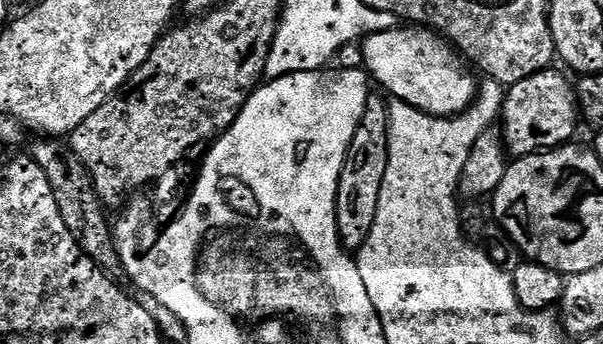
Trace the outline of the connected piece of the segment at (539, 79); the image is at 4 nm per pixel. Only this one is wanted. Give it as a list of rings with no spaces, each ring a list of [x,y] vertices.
[[[557,68],[541,70],[535,76],[527,76],[527,80],[519,80],[519,84],[504,91],[499,127],[501,126],[501,134],[505,137],[503,145],[514,159],[572,143],[577,122],[579,126],[574,83],[568,82]]]

